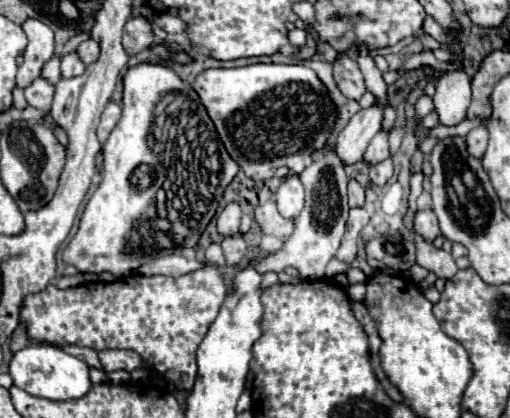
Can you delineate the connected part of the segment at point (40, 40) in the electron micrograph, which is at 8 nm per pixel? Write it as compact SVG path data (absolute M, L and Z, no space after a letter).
M26 19L22 29L28 35L28 47L24 51L16 83L20 87L28 87L36 77L40 77L42 67L54 55L54 31L40 19Z

